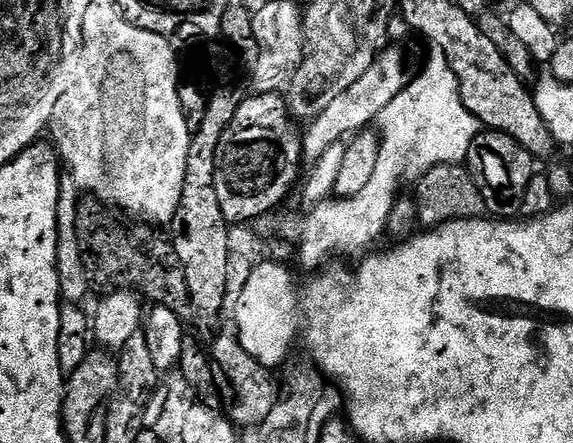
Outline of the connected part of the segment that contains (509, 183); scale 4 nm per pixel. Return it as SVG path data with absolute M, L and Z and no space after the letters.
M482 131L470 144L466 168L482 191L484 208L493 218L512 219L519 214L522 195L534 172L534 159L510 135L495 131Z

